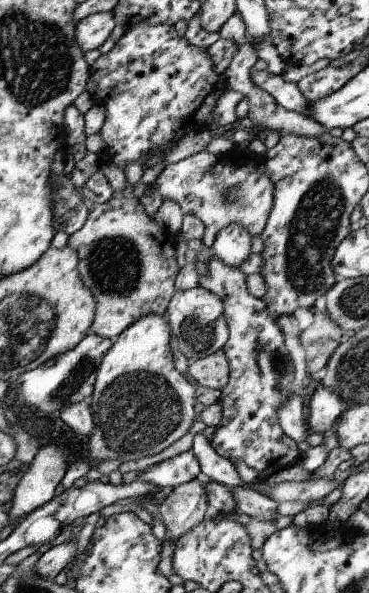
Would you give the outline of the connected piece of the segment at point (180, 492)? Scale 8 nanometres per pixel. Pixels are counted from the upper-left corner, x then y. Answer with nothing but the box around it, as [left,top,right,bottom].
[158,477,210,541]

